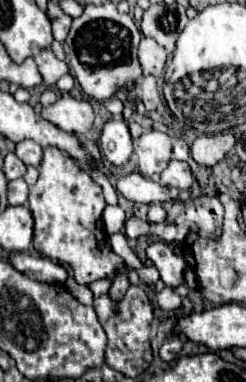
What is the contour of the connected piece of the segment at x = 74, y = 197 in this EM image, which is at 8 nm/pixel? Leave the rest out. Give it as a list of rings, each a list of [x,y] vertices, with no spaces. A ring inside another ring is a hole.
[[[45,148],[43,160],[39,166],[39,180],[29,188],[29,208],[35,220],[33,226],[33,246],[41,256],[47,256],[59,264],[69,264],[73,268],[73,278],[77,284],[91,284],[101,278],[113,278],[113,272],[123,266],[123,260],[107,248],[107,234],[103,230],[101,212],[105,208],[105,198],[101,186],[95,184],[87,170],[79,168],[77,162],[59,148]]]

